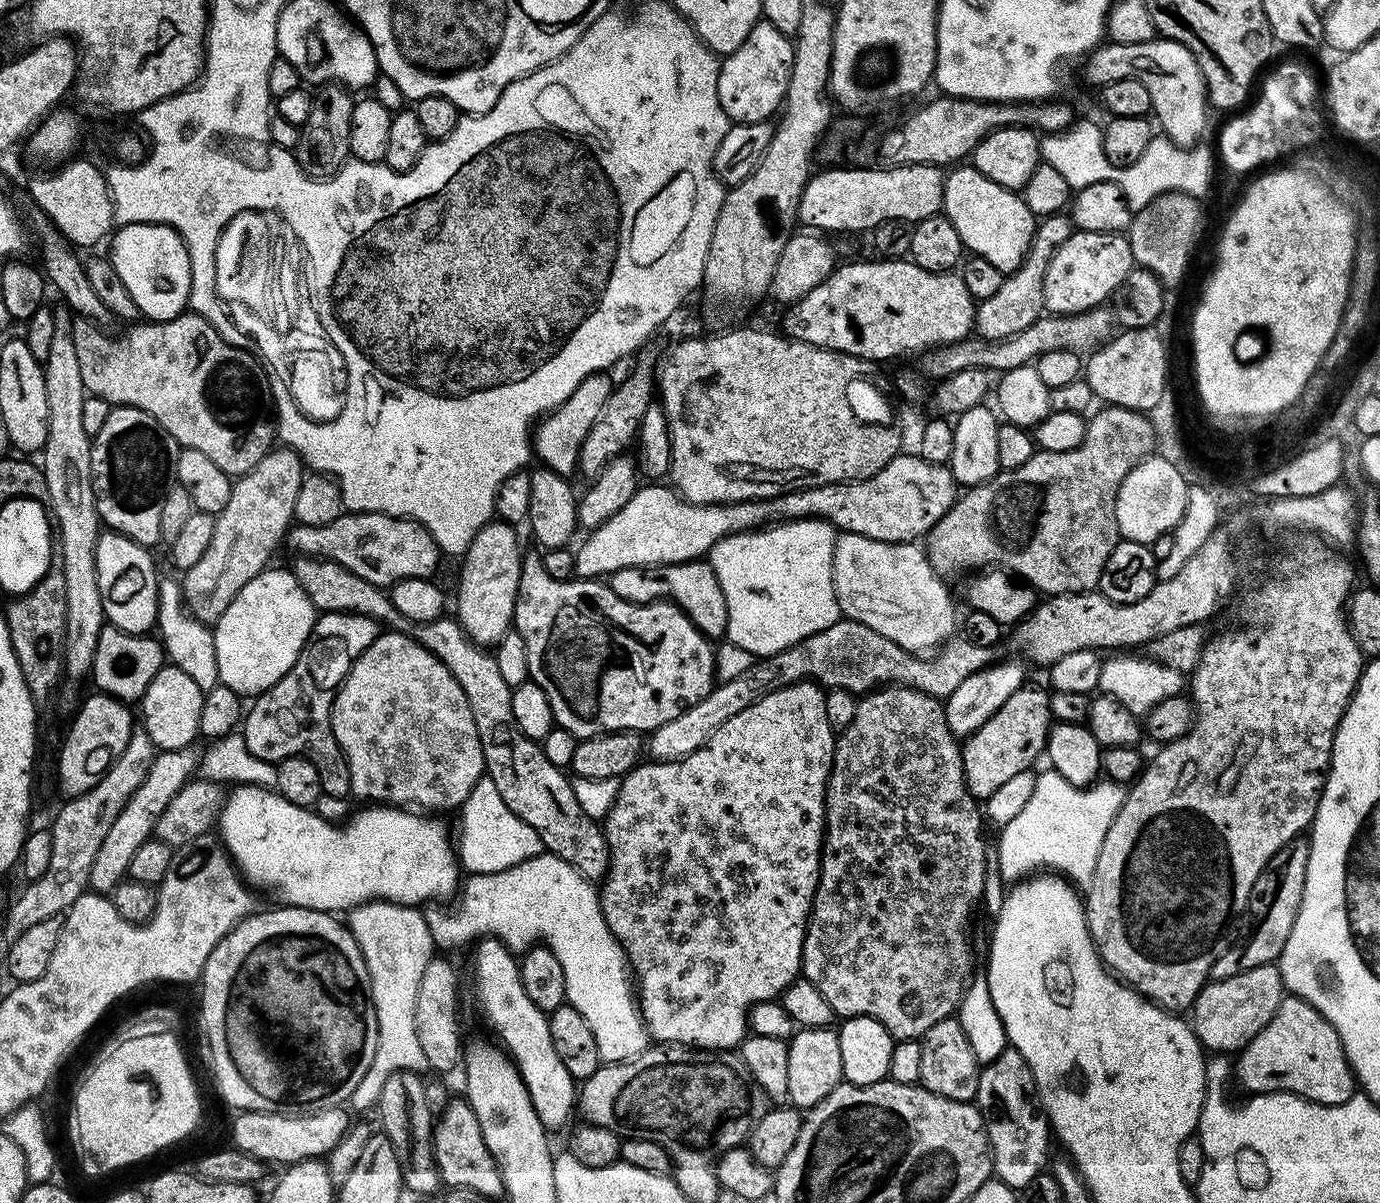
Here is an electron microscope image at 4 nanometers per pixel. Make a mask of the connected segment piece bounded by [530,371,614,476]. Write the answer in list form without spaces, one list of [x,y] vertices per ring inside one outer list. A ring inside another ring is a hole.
[[[607,371],[590,374],[566,402],[558,405],[553,412],[547,413],[535,425],[534,435],[530,443],[534,449],[535,459],[540,459],[539,463],[552,472],[557,472],[560,476],[568,476],[577,467],[580,447],[582,442],[586,442],[586,434],[590,434],[590,426],[594,426],[594,418],[598,418],[598,410],[606,406],[606,398],[614,391],[614,380],[608,377]]]

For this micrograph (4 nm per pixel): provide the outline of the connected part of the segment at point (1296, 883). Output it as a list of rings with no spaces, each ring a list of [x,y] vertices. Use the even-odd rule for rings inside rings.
[[[1297,838],[1290,841],[1276,855],[1276,893],[1268,904],[1268,909],[1260,916],[1260,921],[1252,928],[1252,933],[1245,938],[1244,944],[1233,943],[1227,952],[1222,953],[1218,962],[1214,962],[1211,979],[1225,980],[1234,978],[1234,974],[1242,974],[1246,970],[1254,970],[1254,966],[1262,966],[1279,961],[1282,946],[1286,946],[1286,938],[1290,938],[1290,930],[1294,930],[1294,922],[1298,918],[1298,910],[1302,906],[1302,894],[1306,886],[1306,866],[1310,858],[1309,841]]]

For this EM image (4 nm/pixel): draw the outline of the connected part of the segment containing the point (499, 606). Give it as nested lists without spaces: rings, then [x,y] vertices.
[[[503,522],[482,525],[459,561],[460,589],[456,592],[454,616],[475,644],[495,646],[513,627],[522,563],[520,540],[516,532],[513,525]]]

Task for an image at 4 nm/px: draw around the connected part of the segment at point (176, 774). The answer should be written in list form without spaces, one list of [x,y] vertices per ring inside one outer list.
[[[189,746],[160,752],[153,758],[142,786],[138,786],[138,790],[130,794],[130,802],[122,806],[122,814],[114,818],[114,826],[110,826],[98,855],[90,865],[88,887],[91,891],[97,894],[110,894],[118,887],[121,880],[128,876],[130,861],[134,859],[135,852],[141,848],[142,842],[153,839],[156,819],[160,817],[162,810],[166,810],[166,806],[170,806],[170,798],[174,798],[174,794],[178,794],[178,790],[182,790],[182,786],[197,775],[201,755],[201,749]]]

